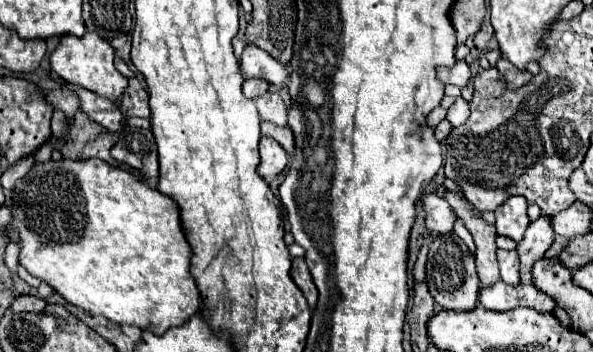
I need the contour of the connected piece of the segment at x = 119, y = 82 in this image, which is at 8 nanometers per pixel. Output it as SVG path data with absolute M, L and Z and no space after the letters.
M86 33L84 37L64 35L58 43L58 47L54 49L54 53L50 55L50 67L60 79L64 79L72 85L90 89L90 91L94 91L94 93L98 93L110 101L120 99L128 87L128 79L114 67L112 45L94 33Z

